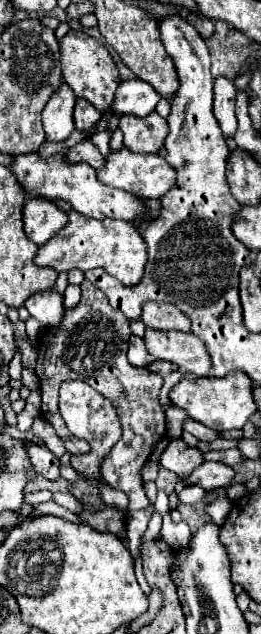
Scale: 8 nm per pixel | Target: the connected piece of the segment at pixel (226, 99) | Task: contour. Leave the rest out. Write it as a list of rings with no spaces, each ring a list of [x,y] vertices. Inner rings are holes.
[[[216,78],[216,82],[214,82],[214,116],[226,138],[232,138],[236,132],[234,102],[236,102],[234,84],[228,82],[226,78]]]

